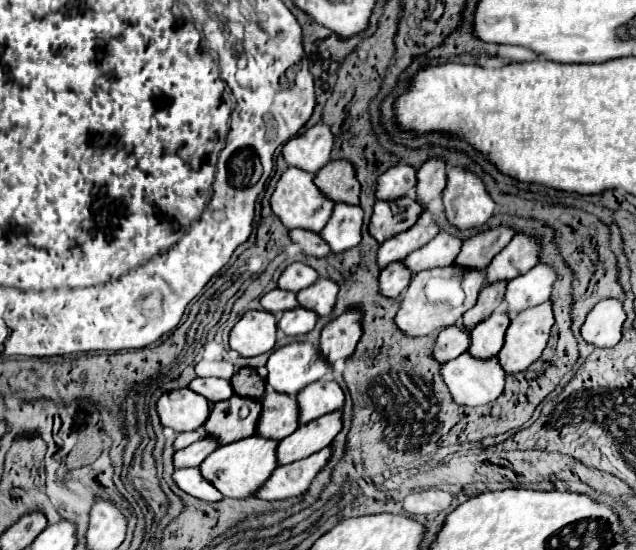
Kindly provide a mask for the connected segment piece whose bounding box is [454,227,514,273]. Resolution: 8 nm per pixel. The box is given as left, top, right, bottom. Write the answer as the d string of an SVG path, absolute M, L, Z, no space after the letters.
M496 227L490 231L482 231L474 235L472 239L464 241L454 263L464 269L476 269L484 273L484 269L490 265L494 255L498 255L510 243L512 237L514 237L514 231L508 227Z

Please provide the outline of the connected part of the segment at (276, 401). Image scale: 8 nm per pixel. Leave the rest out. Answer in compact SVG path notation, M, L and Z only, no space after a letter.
M268 389L260 405L262 405L262 413L256 423L256 435L264 439L280 441L298 429L296 425L298 409L294 397L284 397L282 393Z

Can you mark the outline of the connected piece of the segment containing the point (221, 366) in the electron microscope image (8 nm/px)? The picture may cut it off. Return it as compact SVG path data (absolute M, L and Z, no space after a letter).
M202 359L196 365L196 375L200 375L200 377L222 377L222 379L230 381L234 373L236 373L236 369L228 361L204 361Z

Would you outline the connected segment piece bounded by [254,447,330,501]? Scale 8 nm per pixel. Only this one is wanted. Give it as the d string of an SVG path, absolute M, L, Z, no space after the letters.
M326 447L320 453L310 455L308 459L300 459L294 461L292 465L276 467L254 495L264 501L286 501L306 493L316 473L326 465L328 457L330 457L330 449Z

